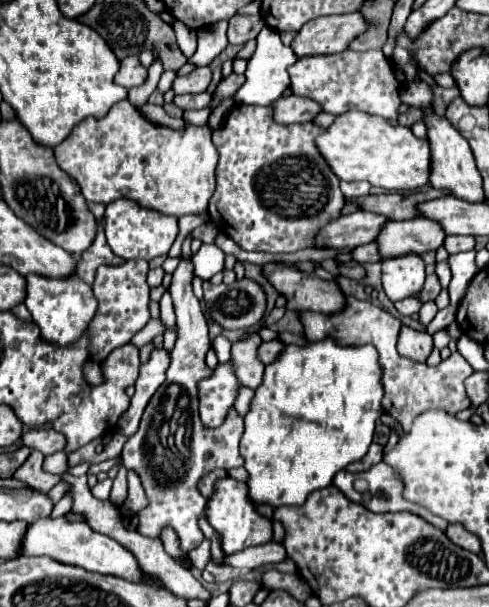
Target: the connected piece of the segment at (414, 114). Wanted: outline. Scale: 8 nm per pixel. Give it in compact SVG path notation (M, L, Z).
M410 107L406 113L402 113L400 117L398 117L398 121L400 121L400 125L406 125L406 127L412 127L416 121L420 121L422 119L422 111L418 109L418 107Z

